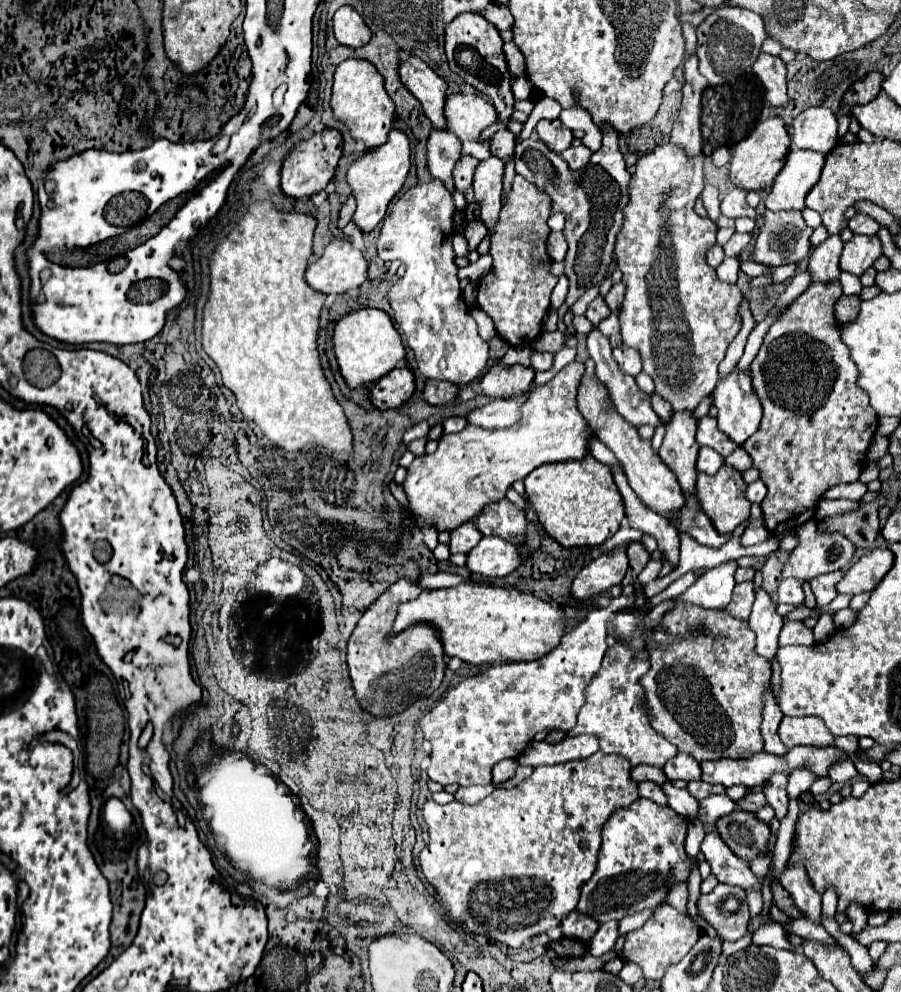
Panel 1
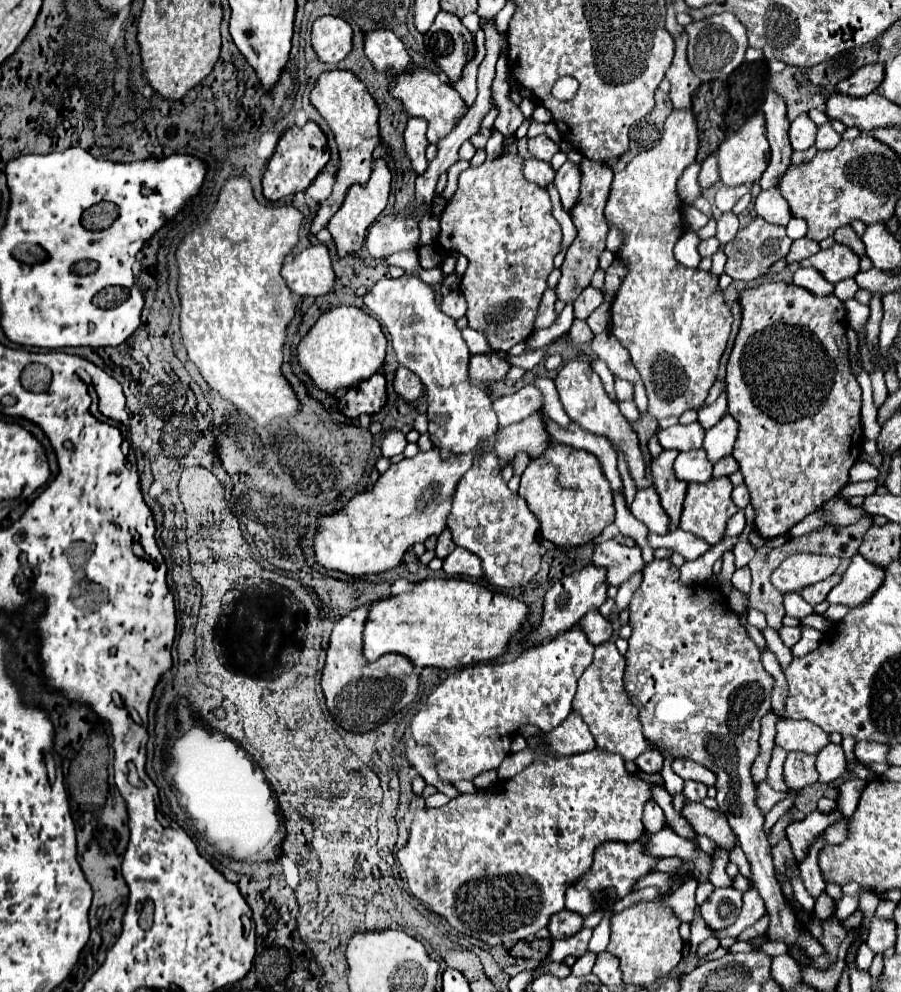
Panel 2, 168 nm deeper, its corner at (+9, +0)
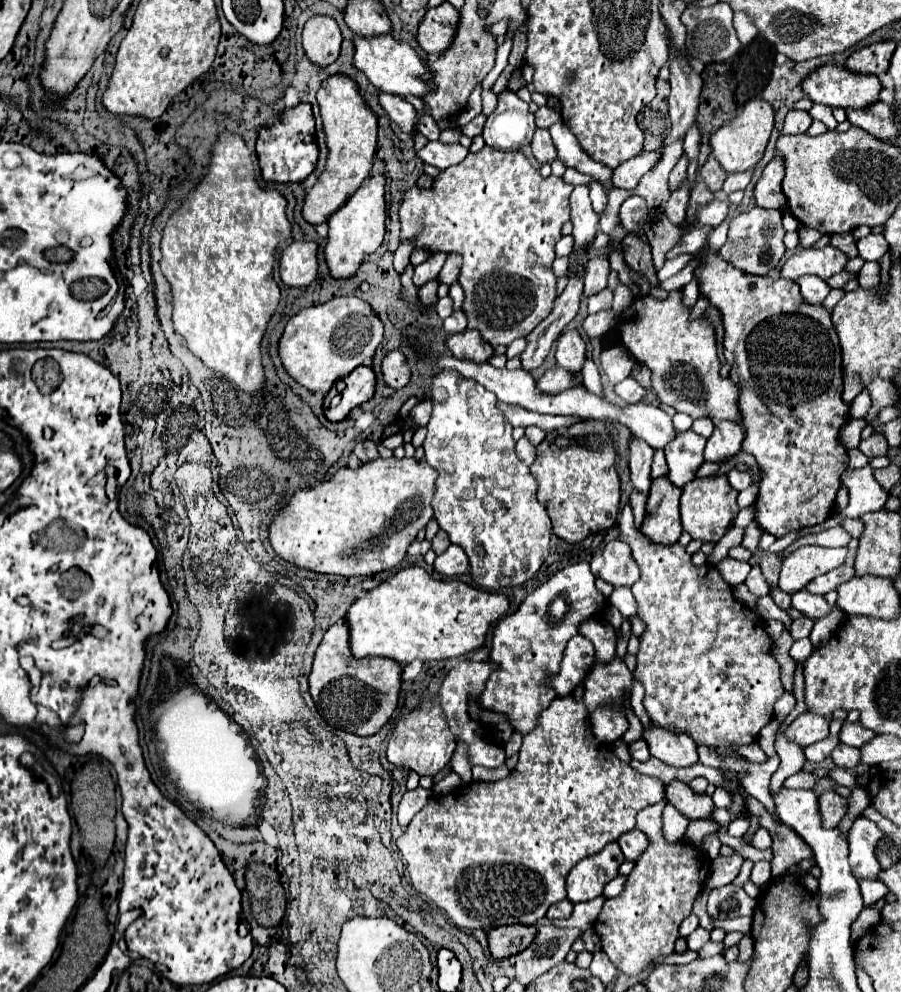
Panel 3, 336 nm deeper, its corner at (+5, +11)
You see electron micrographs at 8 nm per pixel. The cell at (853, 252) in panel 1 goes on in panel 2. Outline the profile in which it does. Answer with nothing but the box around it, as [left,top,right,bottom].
[800,243,858,283]

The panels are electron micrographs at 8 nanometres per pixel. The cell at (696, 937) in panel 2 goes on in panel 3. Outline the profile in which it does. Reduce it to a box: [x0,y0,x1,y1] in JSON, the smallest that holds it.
[686,926,710,950]

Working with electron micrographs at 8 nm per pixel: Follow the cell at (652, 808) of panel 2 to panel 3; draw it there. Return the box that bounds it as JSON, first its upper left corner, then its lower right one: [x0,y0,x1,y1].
[594,800,710,976]

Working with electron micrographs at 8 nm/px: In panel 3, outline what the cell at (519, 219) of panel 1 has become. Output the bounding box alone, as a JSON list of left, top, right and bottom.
[400,146,572,346]

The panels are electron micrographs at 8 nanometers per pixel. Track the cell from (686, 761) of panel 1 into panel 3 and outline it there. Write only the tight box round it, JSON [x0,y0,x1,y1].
[628,740,650,762]

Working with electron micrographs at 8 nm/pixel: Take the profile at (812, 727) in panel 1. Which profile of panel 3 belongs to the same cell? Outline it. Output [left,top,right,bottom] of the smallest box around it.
[786,712,830,748]

